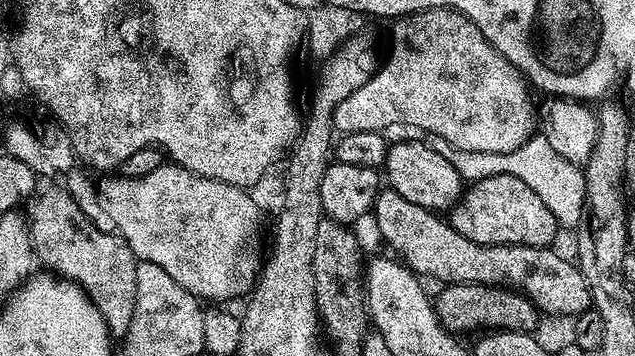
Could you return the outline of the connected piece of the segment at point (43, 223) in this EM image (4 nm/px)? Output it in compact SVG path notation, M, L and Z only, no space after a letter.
M58 187L50 197L33 198L29 206L30 243L35 258L57 276L74 281L90 296L110 333L125 338L136 307L136 267L139 260L116 233L101 233L82 214L80 207L65 188Z

